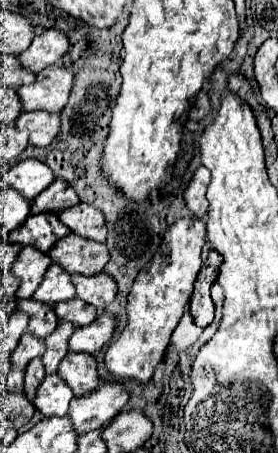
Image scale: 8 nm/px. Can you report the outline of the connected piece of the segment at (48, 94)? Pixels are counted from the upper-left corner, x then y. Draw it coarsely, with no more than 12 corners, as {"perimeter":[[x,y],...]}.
{"perimeter":[[59,65],[17,87],[23,111],[59,113],[73,75]]}

